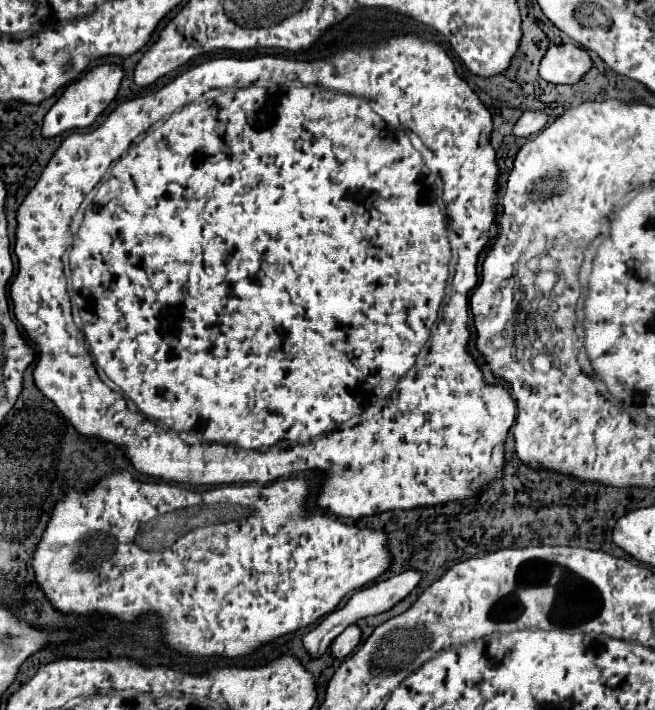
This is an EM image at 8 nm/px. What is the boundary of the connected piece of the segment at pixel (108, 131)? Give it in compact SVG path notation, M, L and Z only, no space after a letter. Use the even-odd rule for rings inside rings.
M412 34L390 38L378 48L342 50L328 60L301 61L271 54L257 55L250 60L219 57L194 66L154 94L122 102L94 132L74 132L60 144L38 184L30 190L18 210L14 246L18 274L10 284L10 298L16 320L38 346L34 368L38 390L58 406L80 434L122 444L138 472L166 482L206 486L236 482L266 484L300 470L324 470L326 480L322 484L318 506L342 518L434 506L478 494L502 476L504 440L516 418L516 402L512 396L500 386L488 386L482 370L466 350L470 338L468 292L478 282L478 254L488 244L486 240L496 236L494 208L498 198L498 166L494 148L490 146L490 132L492 116L488 108L456 74L450 56L438 44L424 42ZM114 162L112 176L100 184L86 214L81 212L80 204L86 194ZM441 181L444 183L444 206L434 200L430 190L430 185L439 185ZM448 264L456 264L456 272L450 300L440 306Z

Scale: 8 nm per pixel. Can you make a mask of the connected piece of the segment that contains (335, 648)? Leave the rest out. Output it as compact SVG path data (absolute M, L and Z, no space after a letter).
M352 624L352 626L348 626L348 628L332 642L332 646L330 646L332 658L338 658L338 660L346 658L346 656L358 646L358 642L360 642L360 628L356 628L356 626Z

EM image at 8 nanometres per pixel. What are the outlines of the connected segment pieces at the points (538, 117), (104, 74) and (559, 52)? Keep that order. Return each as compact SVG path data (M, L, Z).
M524 112L524 114L520 116L520 120L514 124L512 134L514 134L516 138L534 136L534 134L538 134L538 132L544 128L546 120L548 120L548 116L542 114L542 112Z
M102 64L102 66L96 66L94 70L90 70L86 76L82 76L78 82L70 84L62 92L58 102L44 116L42 136L44 138L54 138L54 136L64 134L66 130L90 128L96 122L96 118L108 108L108 104L116 98L116 92L120 88L122 78L124 78L124 70L120 66L116 66L116 64Z
M576 44L550 46L540 62L540 76L552 84L576 84L592 66L588 52Z

